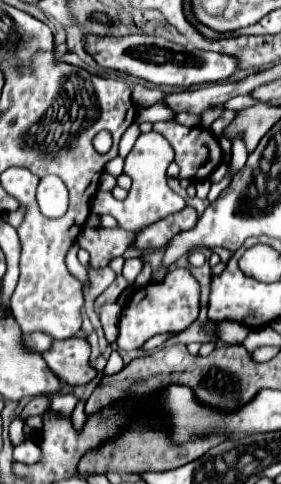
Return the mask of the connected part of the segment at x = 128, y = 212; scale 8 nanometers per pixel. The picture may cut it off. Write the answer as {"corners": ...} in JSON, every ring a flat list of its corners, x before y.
{"corners":[[157,131,141,133,131,153,125,157,123,173,129,175,133,181,128,196,121,201,115,199,111,192,98,190,91,200,91,211,100,215,112,215,118,221,120,228,127,231,139,231,141,227,147,227,149,223,155,223,157,219,163,219,169,213,181,211,185,207,185,201,177,193,173,193,167,185,167,167,171,161,173,161,173,149,169,147,163,135,159,135]]}

